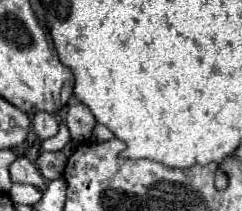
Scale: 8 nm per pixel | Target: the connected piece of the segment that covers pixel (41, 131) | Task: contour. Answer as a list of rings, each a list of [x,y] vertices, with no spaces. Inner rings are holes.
[[[39,111],[39,113],[35,113],[35,117],[33,117],[33,129],[35,129],[37,137],[39,137],[41,141],[45,141],[45,139],[57,135],[57,131],[59,131],[59,121],[57,121],[57,117],[55,117],[53,113]]]

